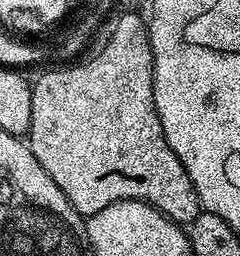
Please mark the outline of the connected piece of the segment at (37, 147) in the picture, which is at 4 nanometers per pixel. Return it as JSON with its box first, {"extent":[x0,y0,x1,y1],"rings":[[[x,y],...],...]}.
{"extent":[29,17,199,224],"rings":[[[121,17],[110,31],[111,39],[100,54],[88,62],[76,61],[76,66],[63,66],[60,70],[47,70],[31,87],[31,128],[29,145],[33,156],[49,172],[53,184],[65,192],[69,204],[78,214],[90,216],[109,208],[114,202],[148,202],[169,220],[190,224],[199,213],[199,197],[185,172],[185,164],[177,160],[177,152],[169,148],[161,120],[157,116],[153,96],[153,49],[145,52],[143,27],[137,20]]]}

